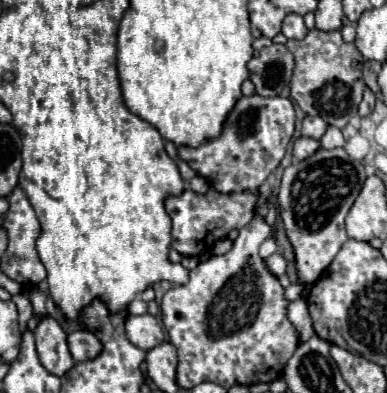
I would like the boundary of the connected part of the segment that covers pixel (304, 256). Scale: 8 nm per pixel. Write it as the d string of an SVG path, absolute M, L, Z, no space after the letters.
M318 148L308 160L284 170L278 194L280 216L296 252L296 268L302 284L316 282L348 240L344 218L360 194L364 180L364 164L350 158L344 148Z

